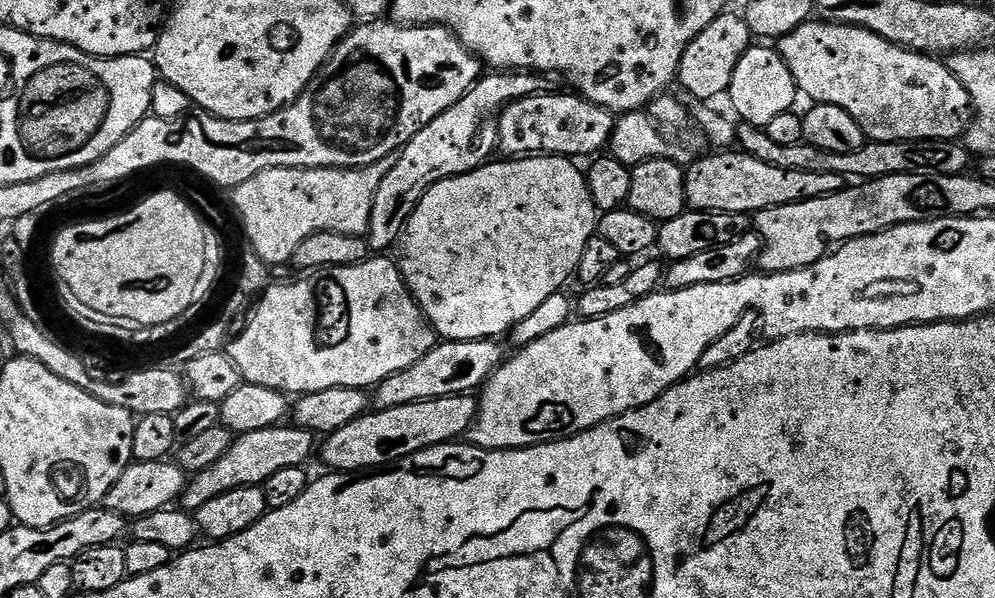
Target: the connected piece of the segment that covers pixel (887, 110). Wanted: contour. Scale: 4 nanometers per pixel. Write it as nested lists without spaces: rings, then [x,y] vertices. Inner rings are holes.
[[[809,18],[790,34],[779,37],[780,57],[790,66],[797,89],[818,104],[833,104],[849,112],[872,142],[899,140],[960,140],[974,123],[974,105],[966,86],[948,69],[943,59],[932,54],[899,48],[886,38],[857,24],[834,24]]]

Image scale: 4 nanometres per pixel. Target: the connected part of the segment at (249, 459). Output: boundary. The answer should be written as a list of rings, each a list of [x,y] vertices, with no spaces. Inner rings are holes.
[[[277,426],[266,430],[242,432],[235,437],[230,450],[214,466],[195,473],[187,481],[182,497],[184,511],[196,513],[206,502],[219,498],[230,490],[246,486],[262,486],[277,470],[286,470],[286,466],[304,466],[312,456],[312,447],[318,444],[317,437],[304,428],[295,426]],[[289,427],[289,428],[288,428]]]

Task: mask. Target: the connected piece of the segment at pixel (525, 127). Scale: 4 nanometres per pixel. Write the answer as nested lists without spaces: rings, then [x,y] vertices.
[[[545,90],[534,96],[513,100],[499,113],[500,148],[505,157],[580,156],[595,157],[612,143],[617,117],[608,108],[590,102],[585,96]]]

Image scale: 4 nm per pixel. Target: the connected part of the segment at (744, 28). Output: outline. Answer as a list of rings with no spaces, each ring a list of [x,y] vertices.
[[[725,10],[720,13],[702,34],[698,34],[686,46],[682,54],[682,62],[678,73],[678,84],[681,84],[690,95],[696,100],[706,100],[702,102],[712,102],[715,96],[724,96],[728,87],[732,85],[734,70],[749,48],[753,47],[754,37],[747,20],[743,15],[732,13],[732,10]]]

